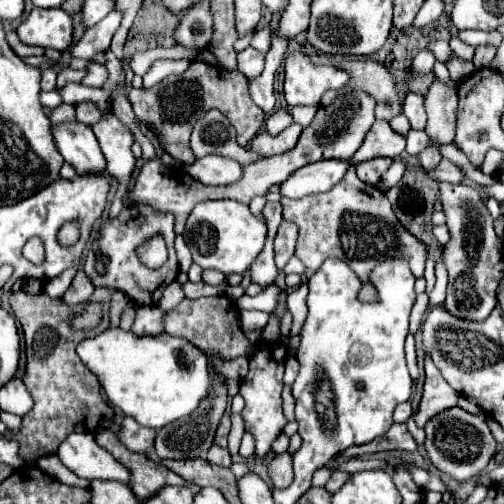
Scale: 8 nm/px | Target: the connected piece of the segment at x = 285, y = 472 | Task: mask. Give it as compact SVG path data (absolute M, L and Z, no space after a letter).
M283 452L275 456L269 462L269 476L275 488L287 488L293 480L293 468L291 468L291 454Z

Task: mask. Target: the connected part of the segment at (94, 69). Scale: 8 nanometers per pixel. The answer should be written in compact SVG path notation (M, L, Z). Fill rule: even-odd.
M91 62L91 64L87 66L87 70L89 70L89 76L83 80L83 84L87 84L87 86L103 86L105 78L109 76L109 74L105 72L105 66L99 66L99 64L95 64L95 62Z

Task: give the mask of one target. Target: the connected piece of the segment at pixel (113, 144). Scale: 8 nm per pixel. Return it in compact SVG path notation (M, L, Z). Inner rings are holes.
M115 114L103 116L97 124L93 124L93 132L99 140L99 146L107 160L107 172L119 182L119 190L109 209L109 217L117 217L123 210L123 196L131 184L131 172L135 168L135 156L131 146L135 142L129 126L117 120Z

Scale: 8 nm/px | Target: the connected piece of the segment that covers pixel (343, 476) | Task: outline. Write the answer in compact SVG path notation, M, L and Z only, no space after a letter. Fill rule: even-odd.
M333 472L331 480L327 482L327 486L325 486L325 488L329 488L329 492L333 494L333 492L337 492L337 488L339 488L339 486L343 486L343 484L349 480L349 476L351 476L351 474L347 474L347 472Z

